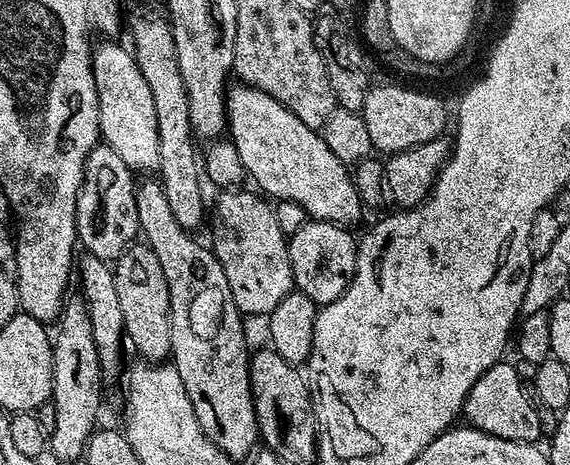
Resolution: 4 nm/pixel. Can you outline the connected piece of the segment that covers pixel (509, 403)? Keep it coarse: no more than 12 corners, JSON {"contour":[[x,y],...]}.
{"contour":[[514,363],[485,370],[462,415],[490,436],[538,441],[539,408]]}

